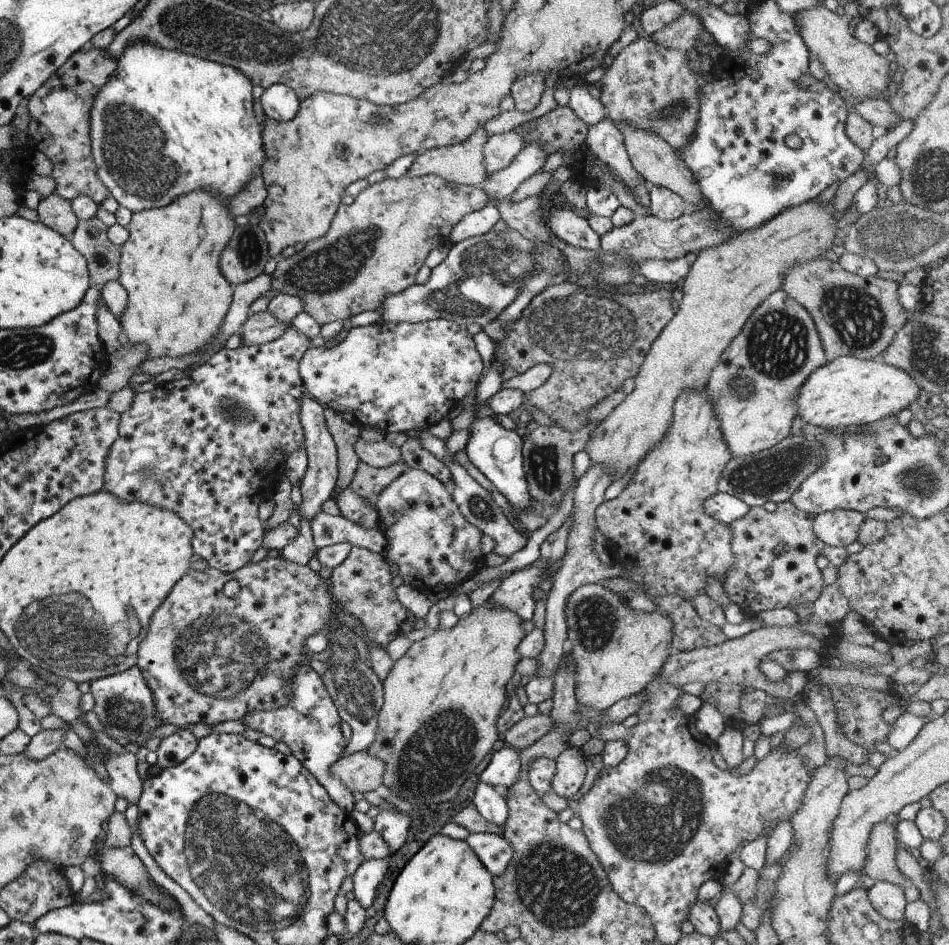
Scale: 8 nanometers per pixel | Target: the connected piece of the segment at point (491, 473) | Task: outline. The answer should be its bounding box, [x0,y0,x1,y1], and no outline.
[464,359,529,512]

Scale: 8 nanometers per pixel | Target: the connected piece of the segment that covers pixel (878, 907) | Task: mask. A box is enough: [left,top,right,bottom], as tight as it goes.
[867,881,909,921]

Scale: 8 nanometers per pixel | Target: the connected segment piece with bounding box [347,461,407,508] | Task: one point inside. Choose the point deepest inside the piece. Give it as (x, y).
(367, 482)

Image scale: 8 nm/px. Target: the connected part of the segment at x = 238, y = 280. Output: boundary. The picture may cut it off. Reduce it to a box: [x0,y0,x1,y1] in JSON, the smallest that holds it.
[219,224,268,286]

